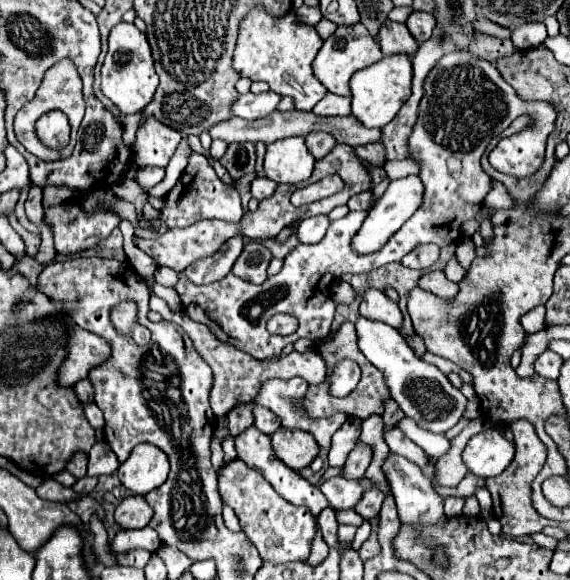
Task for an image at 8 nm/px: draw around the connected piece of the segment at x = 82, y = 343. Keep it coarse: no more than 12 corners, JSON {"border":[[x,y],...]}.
{"border":[[73,325],[59,383],[75,385],[111,357],[111,345]]}

